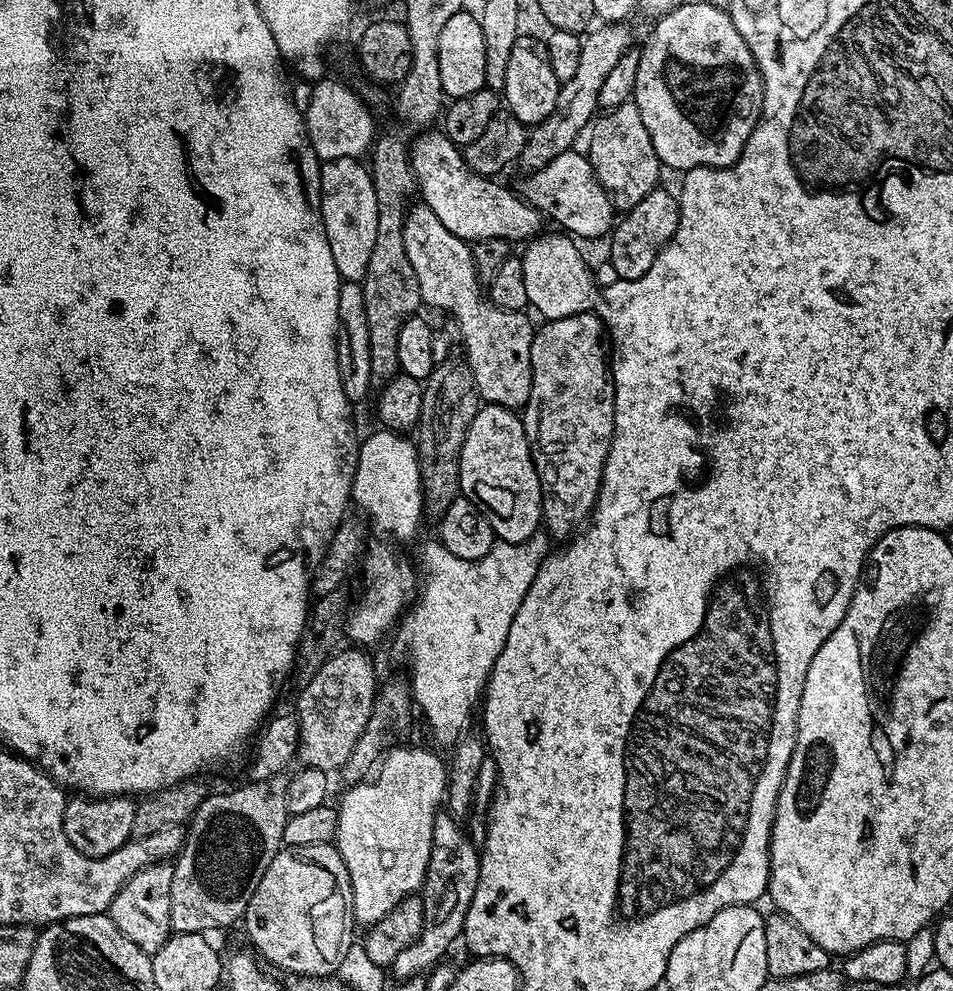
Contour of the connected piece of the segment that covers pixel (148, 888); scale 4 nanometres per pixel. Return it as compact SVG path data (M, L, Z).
M168 862L152 864L143 868L138 874L127 880L118 890L118 894L110 902L107 916L112 919L114 926L134 942L144 952L153 954L164 946L173 935L172 930L172 873L173 865Z

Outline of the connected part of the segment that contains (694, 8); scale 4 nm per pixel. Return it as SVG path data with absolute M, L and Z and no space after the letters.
M681 3L679 8L673 8L671 12L661 15L656 20L656 29L652 32L652 37L648 40L648 45L640 52L638 62L638 74L636 75L636 91L634 102L638 106L638 114L642 114L642 126L650 134L650 142L654 142L654 150L658 154L661 165L665 169L680 168L728 168L742 154L750 134L756 128L756 122L762 115L764 107L764 83L760 81L760 71L756 68L754 58L738 30L734 26L731 15L720 8L715 8L712 4L688 4Z

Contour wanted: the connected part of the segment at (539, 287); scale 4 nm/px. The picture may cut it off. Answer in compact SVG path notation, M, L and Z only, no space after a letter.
M562 232L558 234L548 234L542 238L532 241L524 256L521 255L520 261L525 275L526 294L529 305L544 316L545 321L557 320L558 318L570 317L576 313L591 311L595 307L595 292L597 295L598 285L591 267L587 266L583 254L576 246L577 241Z

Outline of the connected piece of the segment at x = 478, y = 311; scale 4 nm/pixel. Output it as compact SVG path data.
M417 202L413 208L411 205L404 213L403 224L406 254L418 278L420 299L425 305L452 307L456 311L460 319L459 335L468 339L466 359L472 367L481 401L501 404L509 410L523 409L532 389L530 346L534 324L527 320L524 312L507 312L484 301L476 292L464 292L464 264L466 268L469 241L460 240L450 230L446 230L430 206L423 202Z

